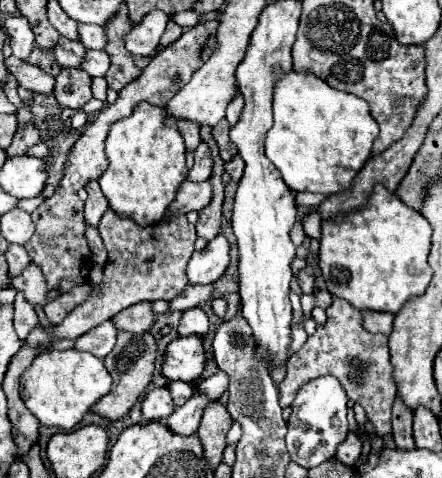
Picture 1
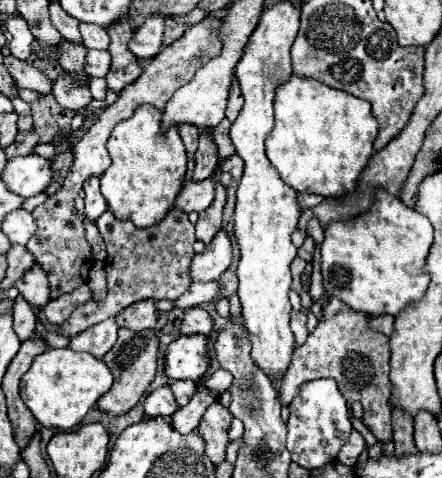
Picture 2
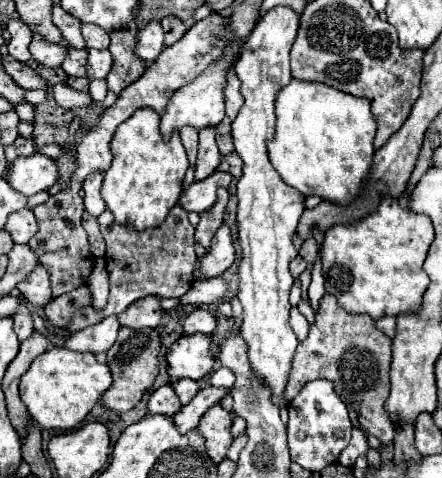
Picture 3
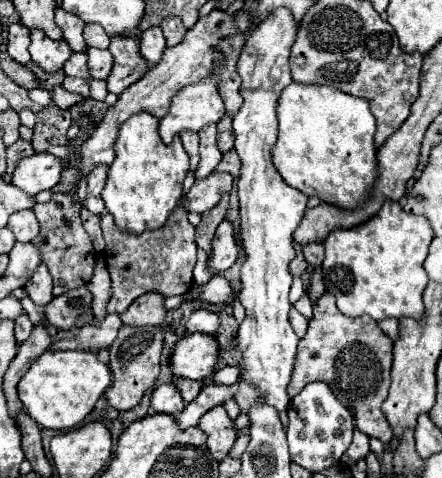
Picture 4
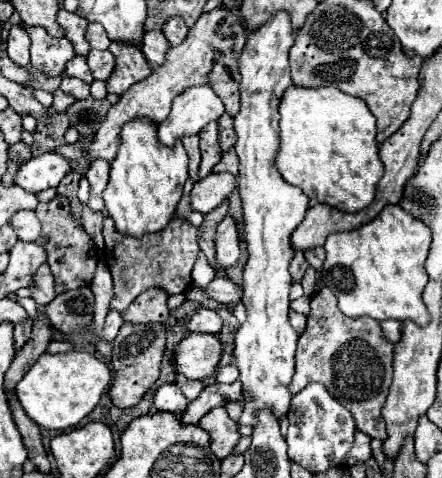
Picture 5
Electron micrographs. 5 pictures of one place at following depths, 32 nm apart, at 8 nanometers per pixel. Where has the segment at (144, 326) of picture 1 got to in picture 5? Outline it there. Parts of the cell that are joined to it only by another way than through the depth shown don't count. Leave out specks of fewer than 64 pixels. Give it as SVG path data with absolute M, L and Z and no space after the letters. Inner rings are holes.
M152 286L144 290L124 312L122 318L132 324L150 324L150 322L166 322L170 316L168 308L168 292L164 288Z

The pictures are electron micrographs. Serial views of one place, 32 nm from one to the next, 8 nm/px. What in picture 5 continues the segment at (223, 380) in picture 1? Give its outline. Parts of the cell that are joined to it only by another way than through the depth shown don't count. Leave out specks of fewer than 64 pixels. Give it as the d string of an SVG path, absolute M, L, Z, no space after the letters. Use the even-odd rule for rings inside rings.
M228 364L228 366L220 368L216 380L218 380L218 382L226 382L226 384L228 384L228 382L236 382L236 380L238 380L238 368L236 368L234 364Z

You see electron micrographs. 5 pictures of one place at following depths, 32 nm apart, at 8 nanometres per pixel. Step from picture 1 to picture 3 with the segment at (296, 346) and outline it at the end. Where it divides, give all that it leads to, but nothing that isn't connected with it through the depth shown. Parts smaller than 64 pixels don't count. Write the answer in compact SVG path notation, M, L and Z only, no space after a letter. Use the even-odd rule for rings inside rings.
M292 308L290 310L290 326L292 326L292 330L296 332L296 336L298 336L298 340L304 340L304 336L308 334L308 320L296 310L296 308Z

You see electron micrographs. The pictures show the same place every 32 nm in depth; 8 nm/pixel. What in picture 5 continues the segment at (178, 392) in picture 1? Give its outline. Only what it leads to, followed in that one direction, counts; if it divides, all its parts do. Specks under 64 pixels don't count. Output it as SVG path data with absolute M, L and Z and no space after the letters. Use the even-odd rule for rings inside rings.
M186 380L180 388L188 400L196 400L200 396L200 392L204 390L204 382L202 380Z

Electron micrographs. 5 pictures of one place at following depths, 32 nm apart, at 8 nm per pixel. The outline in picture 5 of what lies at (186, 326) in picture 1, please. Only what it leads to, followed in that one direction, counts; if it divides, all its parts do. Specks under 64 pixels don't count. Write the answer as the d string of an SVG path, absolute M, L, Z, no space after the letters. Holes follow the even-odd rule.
M200 308L188 322L188 330L190 332L208 332L208 334L220 334L222 330L222 318L218 316L218 312L208 310L208 308Z

